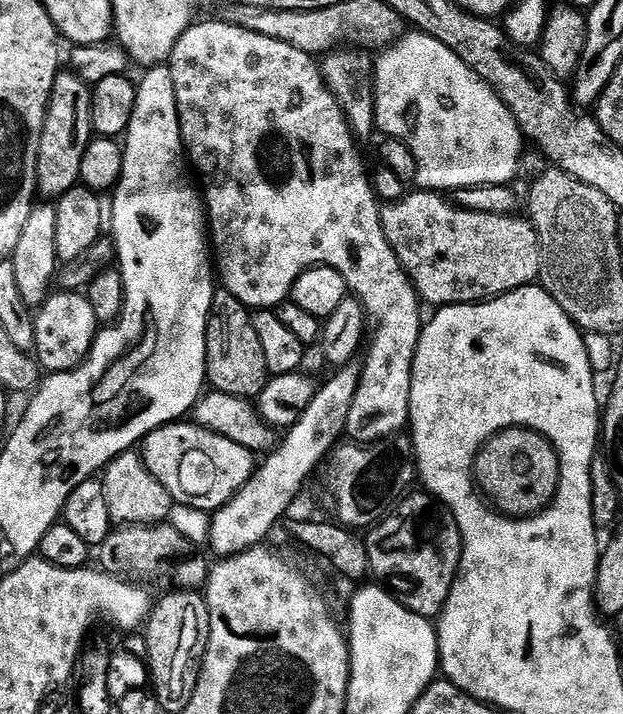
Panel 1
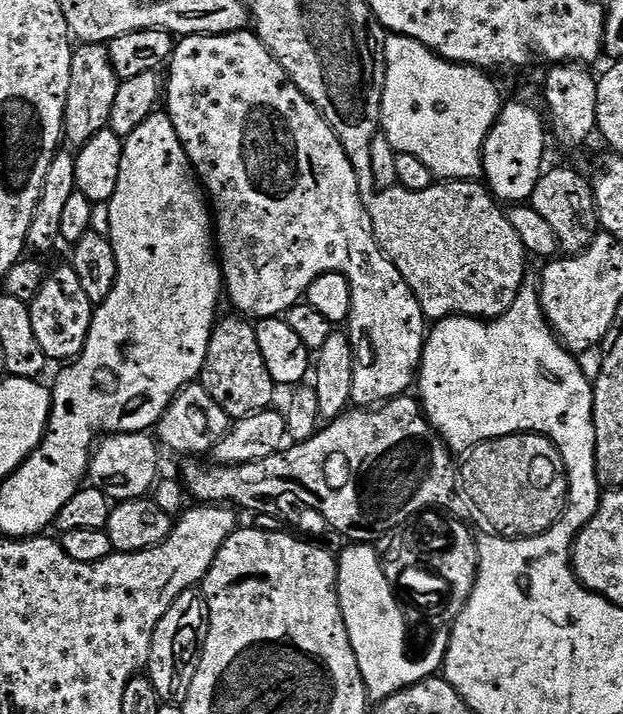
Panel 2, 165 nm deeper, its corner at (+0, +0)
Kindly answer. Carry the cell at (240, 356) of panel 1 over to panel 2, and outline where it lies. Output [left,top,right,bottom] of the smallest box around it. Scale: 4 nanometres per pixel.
[198,315,278,417]

